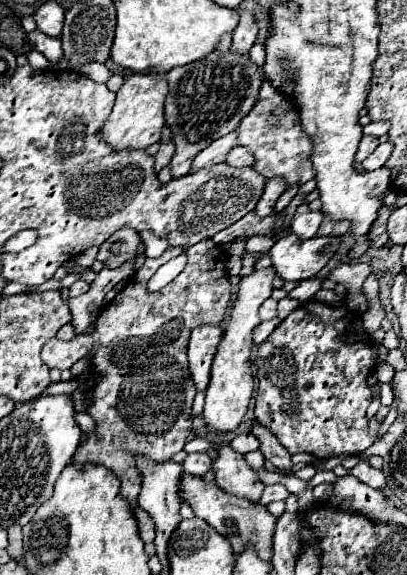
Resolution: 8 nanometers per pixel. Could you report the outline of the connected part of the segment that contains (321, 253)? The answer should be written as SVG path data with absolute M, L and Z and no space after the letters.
M290 233L280 237L268 255L272 257L272 267L284 281L304 281L328 265L340 243L340 237L312 237L302 241Z

